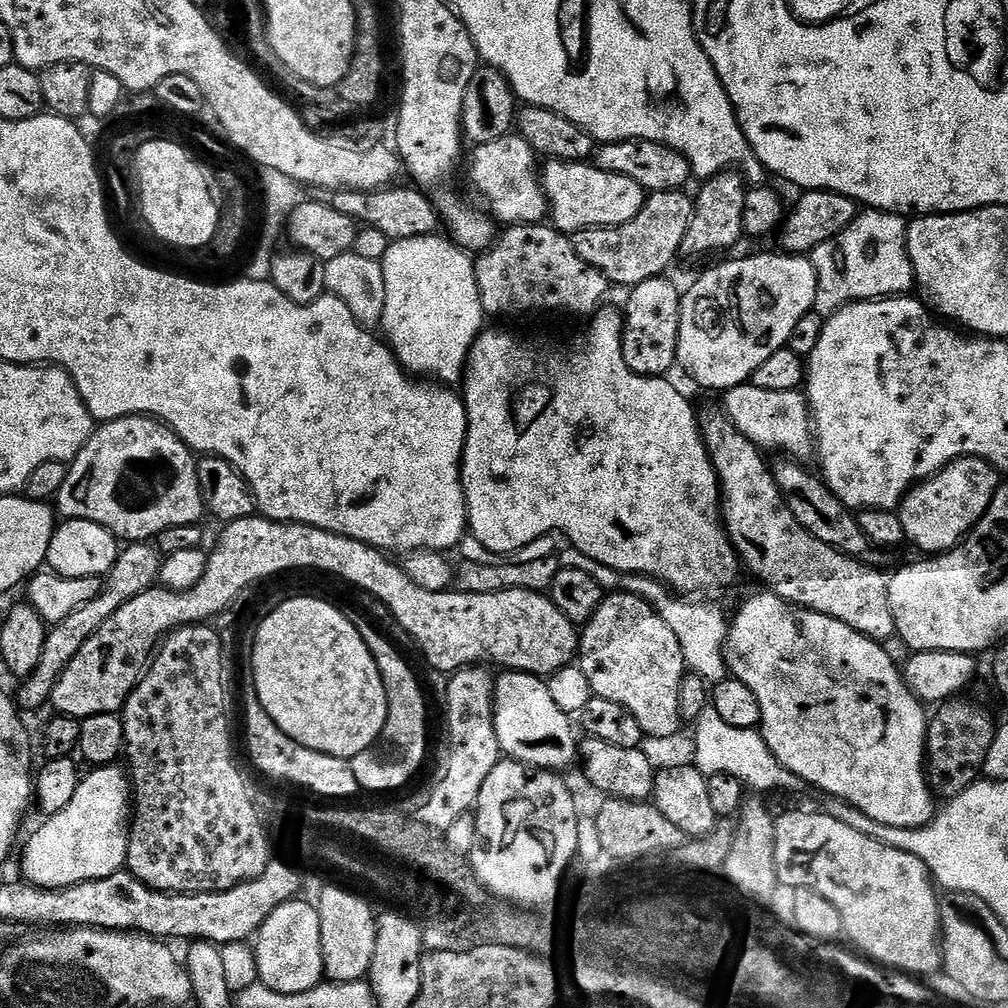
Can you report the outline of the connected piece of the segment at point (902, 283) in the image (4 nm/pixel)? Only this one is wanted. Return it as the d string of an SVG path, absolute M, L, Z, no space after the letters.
M879 210L861 211L856 221L836 237L834 247L836 249L829 256L811 257L821 305L843 306L895 298L913 291L912 263L908 257L908 224L903 215Z

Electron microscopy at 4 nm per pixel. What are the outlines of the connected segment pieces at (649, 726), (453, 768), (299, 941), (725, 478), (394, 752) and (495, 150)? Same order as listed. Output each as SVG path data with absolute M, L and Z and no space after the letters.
M621 591L605 595L598 610L591 620L583 625L580 632L578 666L586 674L593 696L610 698L610 702L626 706L626 710L630 710L630 714L638 718L638 726L642 726L645 737L665 738L681 735L680 687L686 675L682 646L670 626L642 598Z
M473 666L461 668L451 673L448 693L444 700L448 703L448 769L436 784L436 789L428 796L428 801L420 808L418 820L431 830L445 830L463 815L471 813L482 790L482 782L490 775L490 770L502 759L498 734L494 726L494 702L492 697L494 676L487 667Z
M303 898L278 907L260 927L254 944L259 981L276 993L309 992L323 981L321 918L315 906Z
M719 407L716 408L699 413L700 435L704 437L704 445L708 447L716 477L720 479L724 529L728 532L729 542L736 547L736 555L740 557L743 567L749 568L764 583L761 585L767 586L791 604L809 608L811 612L826 614L838 622L846 622L846 626L850 626L855 632L860 632L877 642L895 636L896 623L890 610L888 593L889 577L883 576L880 573L883 571L879 567L847 556L807 532L789 510L787 499L776 483L773 469L770 464L768 468L767 462L764 461L765 453L739 432Z
M356 608L347 609L350 622L354 622L354 630L362 634L362 642L370 646L370 654L382 674L382 682L386 686L388 713L380 737L376 739L362 754L353 756L350 767L354 778L361 789L368 792L392 792L412 780L412 775L424 764L424 755L428 752L428 704L424 701L424 688L418 677L412 673L404 656L372 625L368 616L363 616Z
M509 134L498 141L475 145L474 152L468 164L468 180L492 207L491 215L504 226L541 223L548 212L548 199L544 197L538 164L536 168L538 157L531 146L519 134Z

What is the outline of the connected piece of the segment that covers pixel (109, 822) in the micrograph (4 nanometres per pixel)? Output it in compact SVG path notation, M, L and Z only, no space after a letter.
M96 766L92 773L79 781L77 792L70 799L70 804L60 813L47 817L44 825L33 834L24 848L24 857L20 868L24 871L23 879L39 888L69 888L87 880L106 878L121 871L128 858L128 830L130 817L134 811L134 793L130 776L120 766Z

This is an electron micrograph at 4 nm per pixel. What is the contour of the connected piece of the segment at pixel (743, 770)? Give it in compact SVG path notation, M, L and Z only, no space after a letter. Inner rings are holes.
M711 706L695 721L696 728L696 760L694 767L704 776L730 774L738 778L749 789L757 788L760 792L776 792L781 788L784 792L792 792L801 787L802 781L790 770L778 762L778 758L768 748L763 735L757 729L738 730L738 726L726 726L718 710Z

